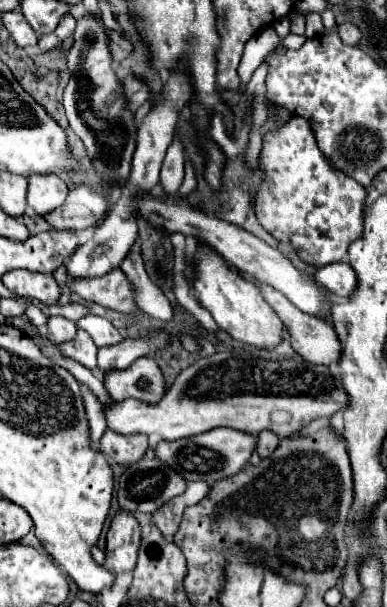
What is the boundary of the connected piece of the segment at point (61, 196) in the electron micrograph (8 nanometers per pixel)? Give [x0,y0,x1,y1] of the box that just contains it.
[28,175,68,215]

